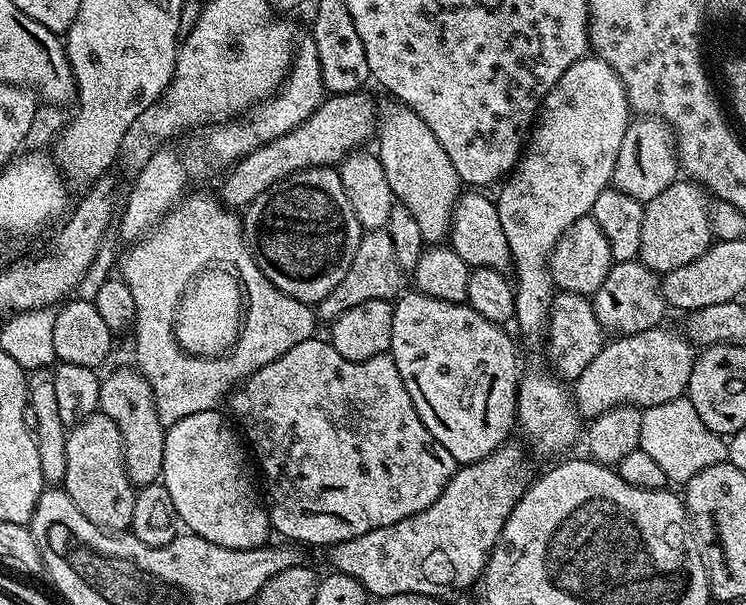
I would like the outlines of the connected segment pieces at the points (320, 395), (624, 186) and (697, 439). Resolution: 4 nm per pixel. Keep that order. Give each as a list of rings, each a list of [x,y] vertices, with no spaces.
[[[327,339],[303,340],[298,342],[298,346],[286,350],[286,354],[274,358],[274,362],[262,366],[262,370],[249,376],[231,393],[231,400],[231,419],[238,425],[251,455],[253,452],[260,459],[260,472],[264,475],[265,486],[268,487],[266,507],[271,527],[275,531],[277,528],[284,535],[281,537],[292,542],[299,542],[304,546],[341,544],[344,540],[361,536],[375,528],[397,524],[402,518],[412,516],[415,512],[431,506],[438,498],[440,491],[448,485],[448,480],[458,467],[450,450],[446,450],[446,446],[442,446],[442,442],[438,442],[434,434],[426,430],[422,418],[418,418],[418,410],[414,410],[414,402],[410,402],[410,394],[402,382],[402,374],[398,374],[398,366],[388,354],[375,356],[362,362],[350,362],[342,358],[342,354],[338,354],[338,350],[334,350],[334,346]]]
[[[636,119],[629,123],[626,134],[622,138],[622,146],[618,150],[612,175],[612,184],[618,190],[622,190],[622,194],[630,194],[630,198],[647,202],[662,194],[662,190],[669,188],[677,179],[678,158],[674,153],[673,141],[659,119]]]
[[[687,395],[643,409],[640,417],[639,448],[650,454],[654,462],[658,462],[662,474],[669,481],[686,482],[706,466],[725,463],[728,458],[727,443],[717,433],[710,431],[706,422],[702,422],[698,410],[694,410]]]

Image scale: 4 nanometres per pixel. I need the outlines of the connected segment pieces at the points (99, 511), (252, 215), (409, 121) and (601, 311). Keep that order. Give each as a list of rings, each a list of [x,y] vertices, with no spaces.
[[[97,410],[67,433],[64,449],[66,474],[62,487],[74,506],[78,506],[78,510],[82,510],[90,522],[102,529],[116,534],[131,529],[137,489],[129,480],[128,468],[124,465],[124,443],[118,426],[114,426],[105,412]]]
[[[335,167],[302,168],[287,176],[285,180],[277,180],[271,188],[258,194],[247,205],[242,216],[242,231],[244,243],[252,253],[252,261],[286,294],[295,300],[301,300],[309,306],[319,305],[346,278],[352,268],[356,251],[360,245],[362,229],[346,194],[342,190],[340,173]]]
[[[388,102],[378,112],[374,125],[374,136],[380,139],[378,155],[382,162],[382,170],[386,170],[386,182],[390,182],[393,197],[404,204],[406,210],[417,220],[418,230],[424,242],[440,242],[447,237],[452,227],[452,208],[462,192],[462,181],[454,170],[450,158],[442,146],[438,146],[438,138],[409,108],[399,102]]]
[[[638,258],[621,264],[613,263],[591,301],[592,310],[601,328],[621,336],[638,334],[647,328],[657,327],[663,321],[660,319],[666,311],[665,302],[659,293],[657,273],[651,272]]]

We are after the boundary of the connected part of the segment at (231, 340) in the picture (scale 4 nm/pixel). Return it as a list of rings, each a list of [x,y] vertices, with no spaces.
[[[207,271],[202,280],[195,281],[194,287],[187,293],[188,297],[183,297],[176,314],[176,341],[185,352],[193,354],[195,357],[216,358],[227,353],[236,342],[242,326],[242,286],[231,271],[224,272]]]

